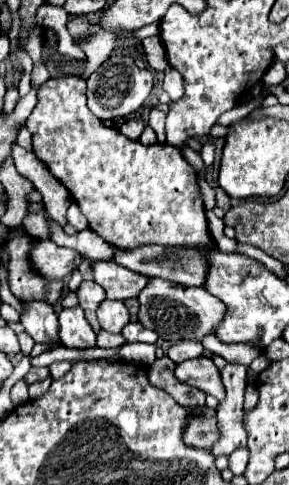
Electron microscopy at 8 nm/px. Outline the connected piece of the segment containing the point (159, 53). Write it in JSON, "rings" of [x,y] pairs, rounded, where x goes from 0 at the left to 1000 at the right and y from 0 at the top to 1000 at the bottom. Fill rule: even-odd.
{"rings":[[[547,72],[512,76],[491,85],[491,93],[498,93],[498,109],[505,109],[505,126],[512,126],[519,142],[567,146],[581,138],[581,126],[574,126],[574,105],[567,105],[554,76]]]}

